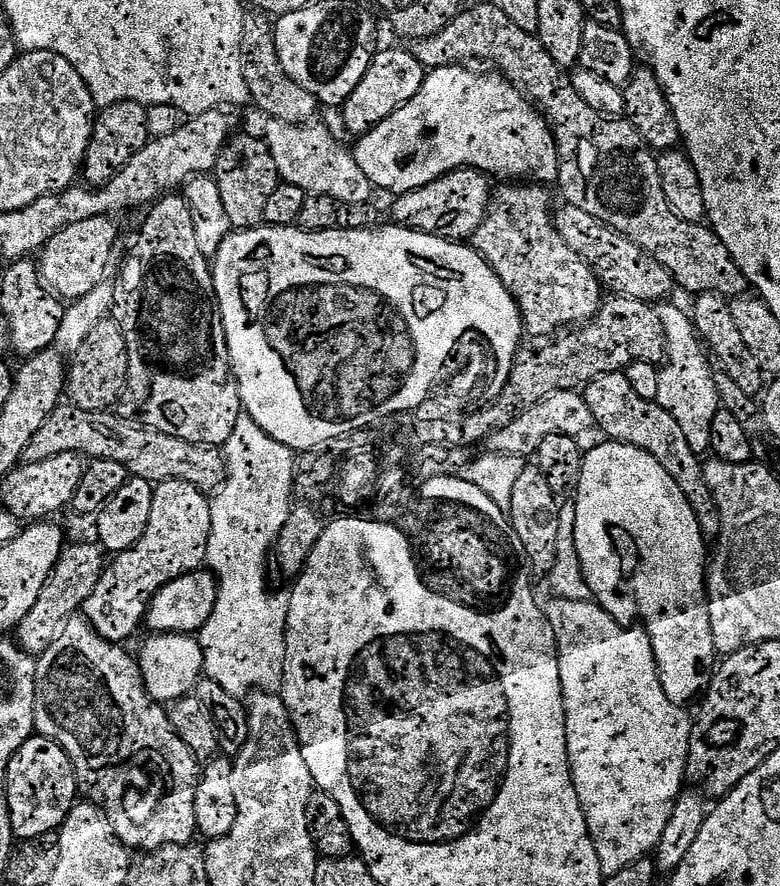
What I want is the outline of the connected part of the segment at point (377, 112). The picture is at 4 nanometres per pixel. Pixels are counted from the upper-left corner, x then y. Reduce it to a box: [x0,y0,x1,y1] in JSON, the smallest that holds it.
[342,48,426,138]

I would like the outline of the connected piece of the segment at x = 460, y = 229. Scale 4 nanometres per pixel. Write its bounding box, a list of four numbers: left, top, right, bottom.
[392,168,494,241]

